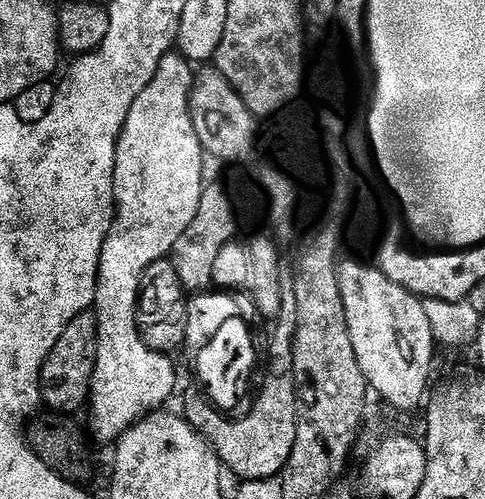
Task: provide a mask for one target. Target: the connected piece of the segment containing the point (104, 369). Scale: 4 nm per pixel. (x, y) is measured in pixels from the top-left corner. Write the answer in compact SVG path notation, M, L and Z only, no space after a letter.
M173 51L164 56L154 79L150 79L142 95L134 99L134 107L130 107L130 115L116 142L116 218L112 220L108 238L102 247L94 306L98 323L98 355L90 394L91 436L96 436L100 441L119 441L121 435L146 414L163 410L176 389L173 358L166 353L155 353L142 340L140 330L136 327L136 308L140 302L140 284L144 282L146 271L156 261L165 260L171 254L182 233L194 222L206 186L206 146L192 118L192 69L193 62L179 52Z

